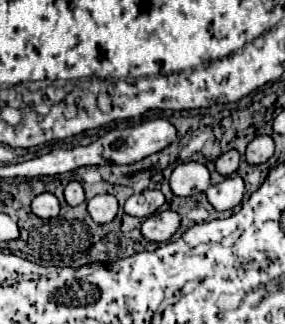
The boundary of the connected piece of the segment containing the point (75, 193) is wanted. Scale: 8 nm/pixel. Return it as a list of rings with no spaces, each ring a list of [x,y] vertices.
[[[69,182],[65,188],[65,200],[71,206],[79,206],[81,202],[85,202],[85,192],[83,186],[79,182]]]

